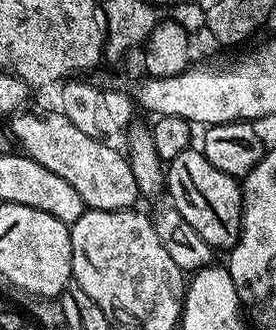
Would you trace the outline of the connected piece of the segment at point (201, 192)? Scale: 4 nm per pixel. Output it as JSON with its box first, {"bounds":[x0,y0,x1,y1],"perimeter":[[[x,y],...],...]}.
{"bounds":[166,147,244,251],"perimeter":[[[189,147],[182,151],[174,160],[166,165],[166,193],[172,196],[171,208],[177,209],[202,235],[206,244],[211,245],[213,250],[230,251],[240,242],[240,226],[244,216],[244,199],[242,185],[237,178],[226,175],[226,171],[218,171],[210,159],[196,147]]]}

